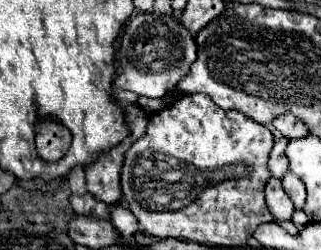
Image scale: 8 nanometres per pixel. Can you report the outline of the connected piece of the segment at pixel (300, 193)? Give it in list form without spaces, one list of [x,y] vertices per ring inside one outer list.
[[[287,171],[287,173],[283,175],[281,183],[283,183],[285,193],[291,197],[295,209],[303,209],[303,205],[305,205],[305,185],[303,185],[303,181],[297,179],[293,173]]]

